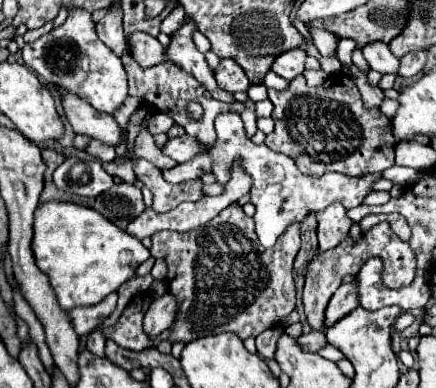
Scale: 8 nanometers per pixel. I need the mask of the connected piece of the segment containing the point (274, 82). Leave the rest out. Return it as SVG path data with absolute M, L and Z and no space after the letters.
M268 71L268 75L264 77L264 85L266 85L268 89L286 89L286 87L290 85L290 81L286 81L286 79L282 79L282 77L276 77L273 71Z

